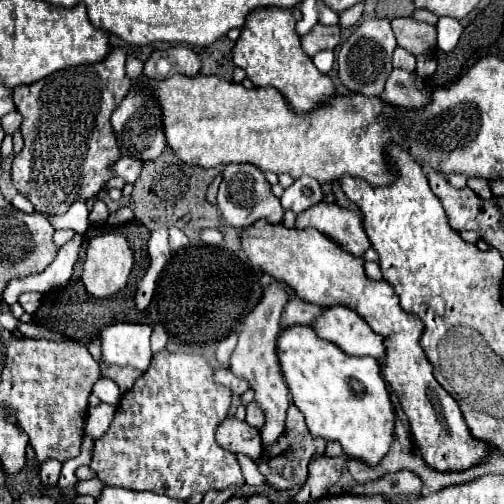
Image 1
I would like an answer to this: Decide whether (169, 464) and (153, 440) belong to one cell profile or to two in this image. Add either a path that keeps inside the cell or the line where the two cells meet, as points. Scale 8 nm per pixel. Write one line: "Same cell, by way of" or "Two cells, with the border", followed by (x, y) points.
Same cell, by way of (157, 458), (147, 446)

